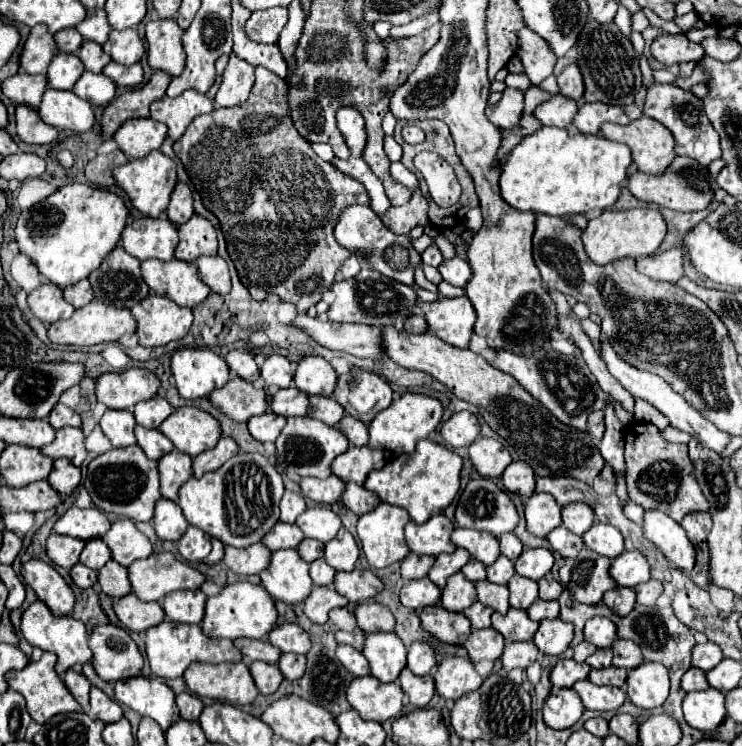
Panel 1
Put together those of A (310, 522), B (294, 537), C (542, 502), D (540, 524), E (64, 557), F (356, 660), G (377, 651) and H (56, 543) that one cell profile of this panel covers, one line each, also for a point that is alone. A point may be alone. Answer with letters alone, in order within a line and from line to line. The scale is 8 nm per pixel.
A
B
C D
E H
F
G

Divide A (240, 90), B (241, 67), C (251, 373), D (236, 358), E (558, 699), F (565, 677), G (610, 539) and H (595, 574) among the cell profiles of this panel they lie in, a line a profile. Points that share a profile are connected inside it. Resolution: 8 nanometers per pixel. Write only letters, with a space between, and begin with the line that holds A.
A B
C D
E
F
G
H

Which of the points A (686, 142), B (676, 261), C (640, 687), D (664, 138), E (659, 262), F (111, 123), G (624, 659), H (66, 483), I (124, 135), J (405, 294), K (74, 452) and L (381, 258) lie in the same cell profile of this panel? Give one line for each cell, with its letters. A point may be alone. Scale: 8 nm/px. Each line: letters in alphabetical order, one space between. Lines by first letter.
A
B E
C
D
F
G
H
I
J
K
L

